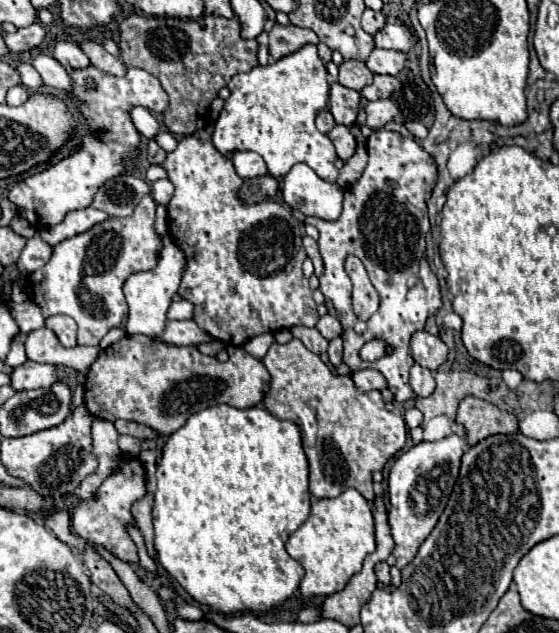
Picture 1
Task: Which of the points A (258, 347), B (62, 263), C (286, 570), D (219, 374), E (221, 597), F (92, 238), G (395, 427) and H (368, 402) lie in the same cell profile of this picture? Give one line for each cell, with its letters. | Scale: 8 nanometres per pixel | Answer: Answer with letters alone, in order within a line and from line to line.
A
B F
C E
D
G H

